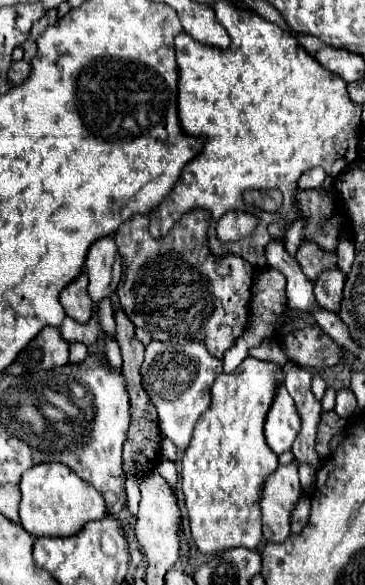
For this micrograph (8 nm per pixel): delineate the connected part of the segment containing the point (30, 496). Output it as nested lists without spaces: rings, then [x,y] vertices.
[[[37,464],[23,472],[21,478],[21,506],[19,506],[19,522],[33,536],[73,536],[87,522],[99,520],[105,516],[103,496],[91,488],[91,484],[83,484],[71,472],[71,468],[63,464]]]

